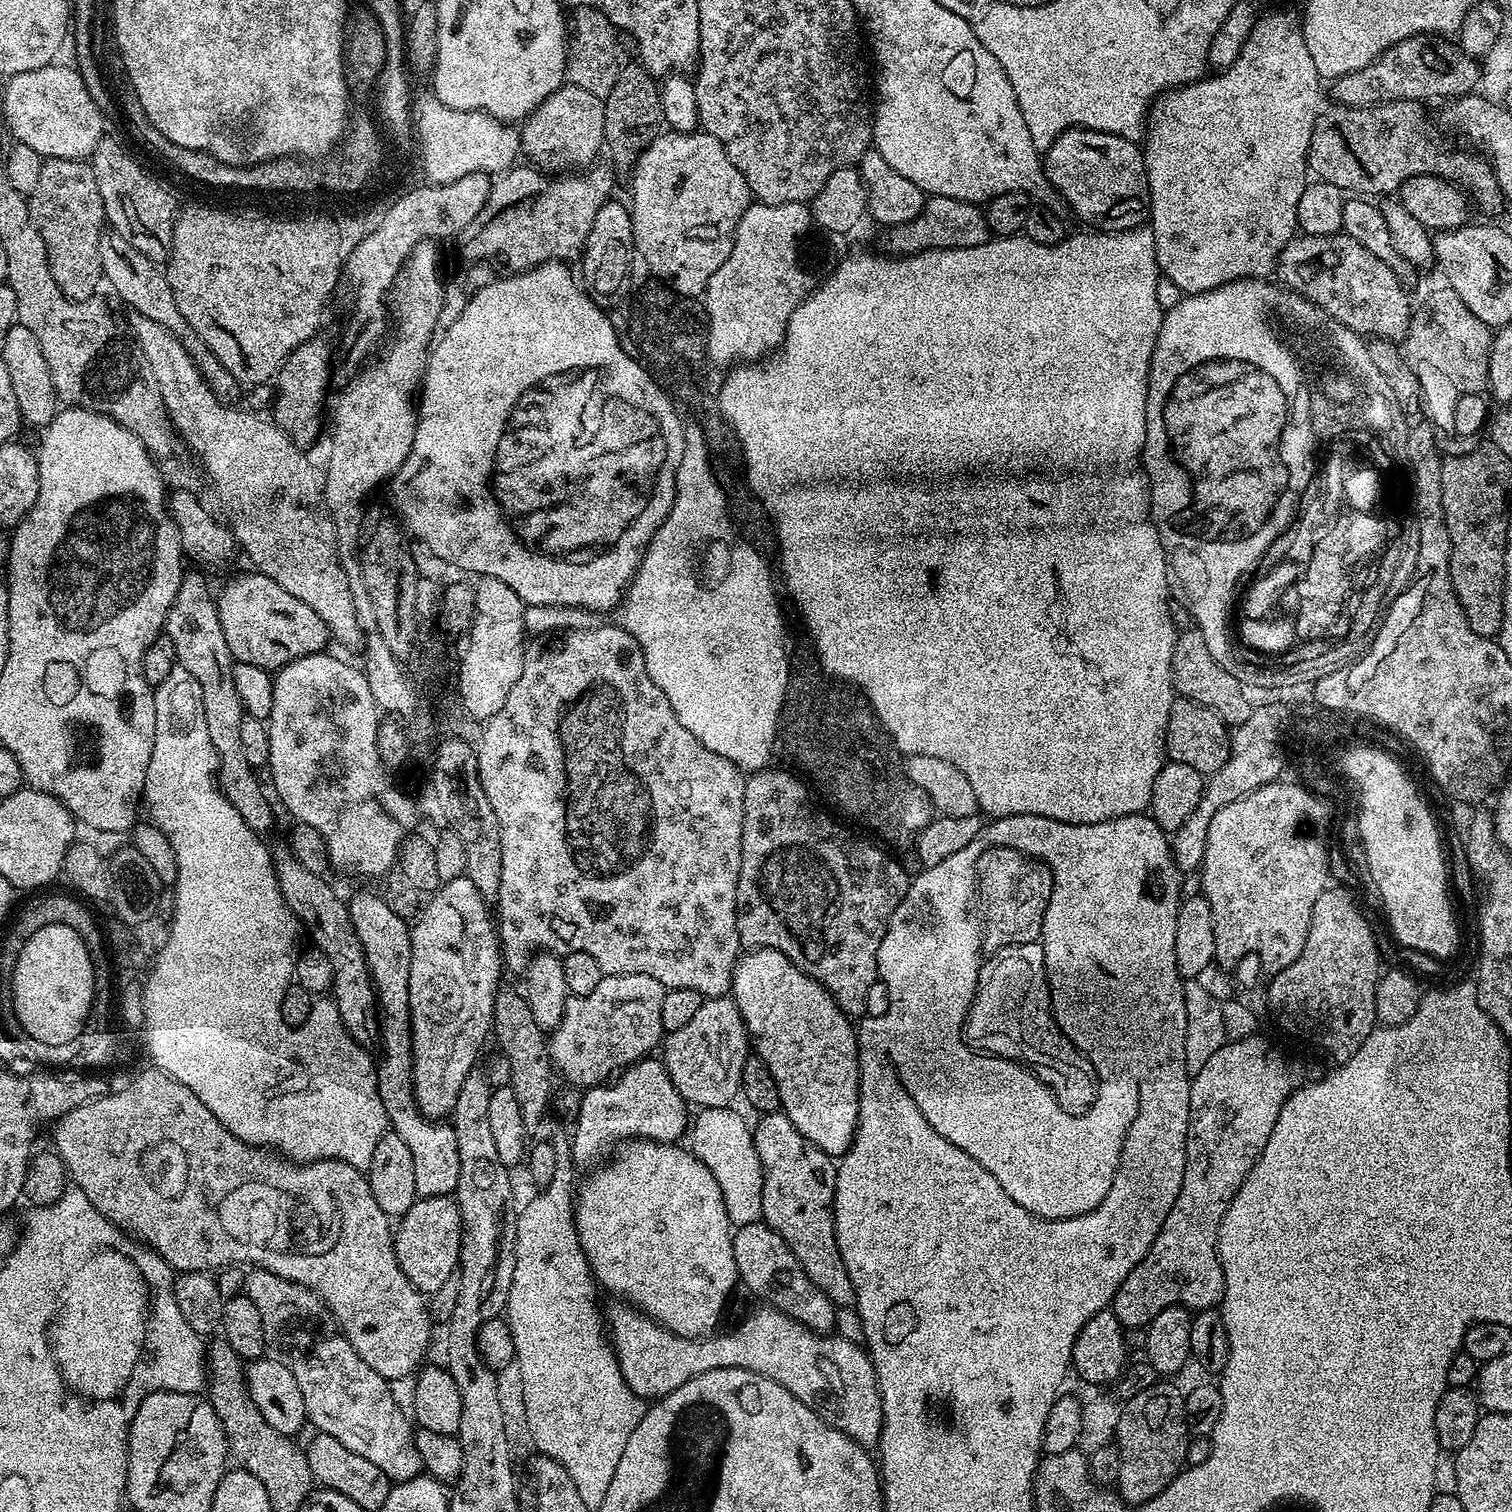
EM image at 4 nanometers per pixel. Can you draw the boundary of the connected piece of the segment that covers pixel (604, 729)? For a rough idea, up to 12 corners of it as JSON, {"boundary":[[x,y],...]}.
{"boundary":[[615,623],[483,725],[506,968],[724,998],[742,769]]}

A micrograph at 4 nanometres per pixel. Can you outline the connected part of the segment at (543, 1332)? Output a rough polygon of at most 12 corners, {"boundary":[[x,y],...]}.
{"boundary":[[557,1171],[514,1220],[506,1309],[537,1453],[602,1506],[626,1386]]}

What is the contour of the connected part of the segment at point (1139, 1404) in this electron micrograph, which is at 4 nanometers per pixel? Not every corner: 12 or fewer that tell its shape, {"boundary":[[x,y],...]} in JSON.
{"boundary":[[1181,1389],[1137,1391],[1120,1410],[1115,1487],[1145,1504],[1185,1467]]}

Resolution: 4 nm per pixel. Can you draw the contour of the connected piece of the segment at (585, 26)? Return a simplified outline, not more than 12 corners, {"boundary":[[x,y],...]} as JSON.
{"boundary":[[599,6],[566,28],[567,83],[605,98],[622,67],[618,30]]}

